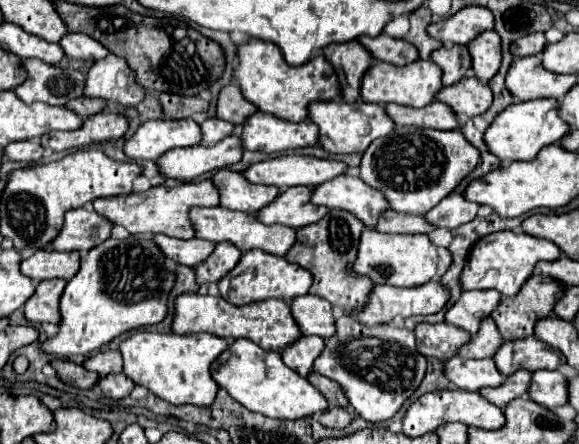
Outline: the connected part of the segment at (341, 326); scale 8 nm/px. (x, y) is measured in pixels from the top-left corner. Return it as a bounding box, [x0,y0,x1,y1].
[315,316,427,424]

